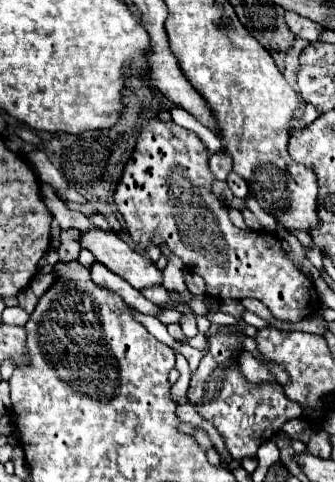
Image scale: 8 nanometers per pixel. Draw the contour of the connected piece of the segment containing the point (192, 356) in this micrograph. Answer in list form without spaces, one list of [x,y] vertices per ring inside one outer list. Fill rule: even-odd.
[[[179,344],[179,348],[177,348],[177,350],[187,358],[191,372],[195,372],[195,370],[197,370],[197,366],[199,366],[199,360],[203,358],[203,354],[205,354],[205,352],[199,352],[199,350],[191,348],[189,344]]]

